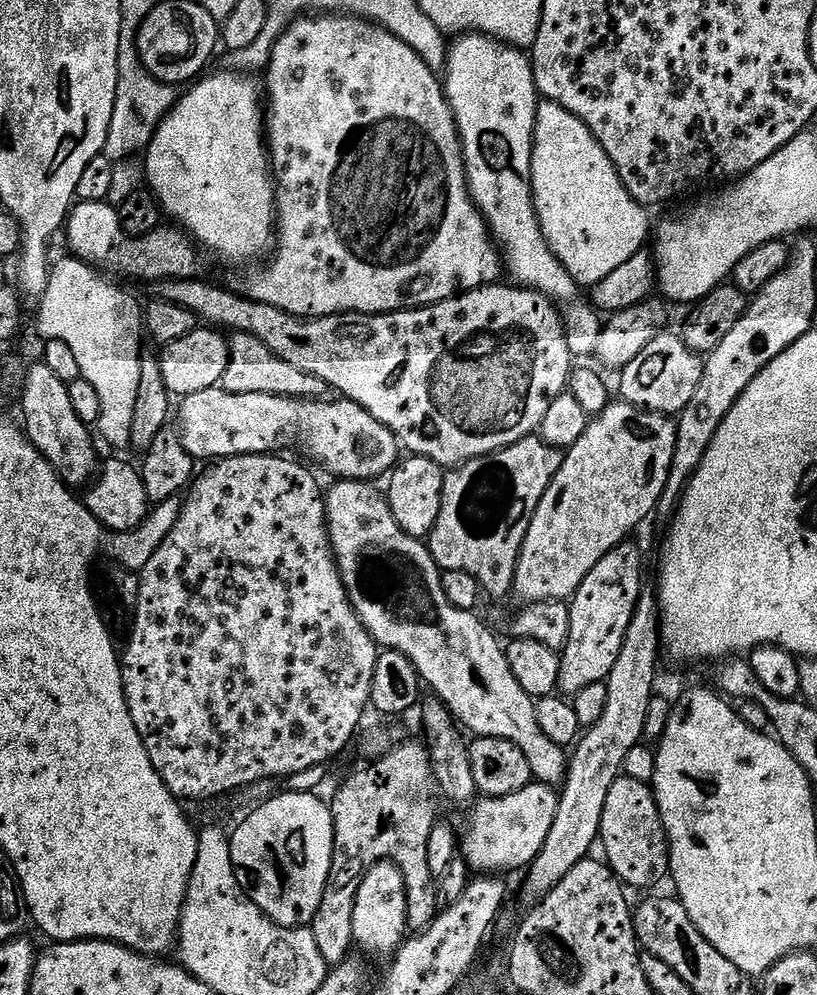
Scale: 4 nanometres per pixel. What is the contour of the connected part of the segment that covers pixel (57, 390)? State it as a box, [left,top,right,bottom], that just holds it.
[22,364,96,472]

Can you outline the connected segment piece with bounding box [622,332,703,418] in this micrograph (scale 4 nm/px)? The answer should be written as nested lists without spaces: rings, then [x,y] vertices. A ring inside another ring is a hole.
[[[674,332],[668,333],[672,334],[657,333],[655,344],[652,346],[655,358],[641,363],[640,370],[643,371],[637,376],[626,377],[622,388],[623,397],[632,396],[637,404],[652,405],[652,414],[663,409],[664,418],[667,417],[668,409],[678,408],[684,412],[693,403],[693,396],[703,374],[701,357],[688,349],[683,337]]]

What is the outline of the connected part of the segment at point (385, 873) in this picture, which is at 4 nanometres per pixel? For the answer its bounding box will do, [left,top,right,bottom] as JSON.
[353,858,408,948]

